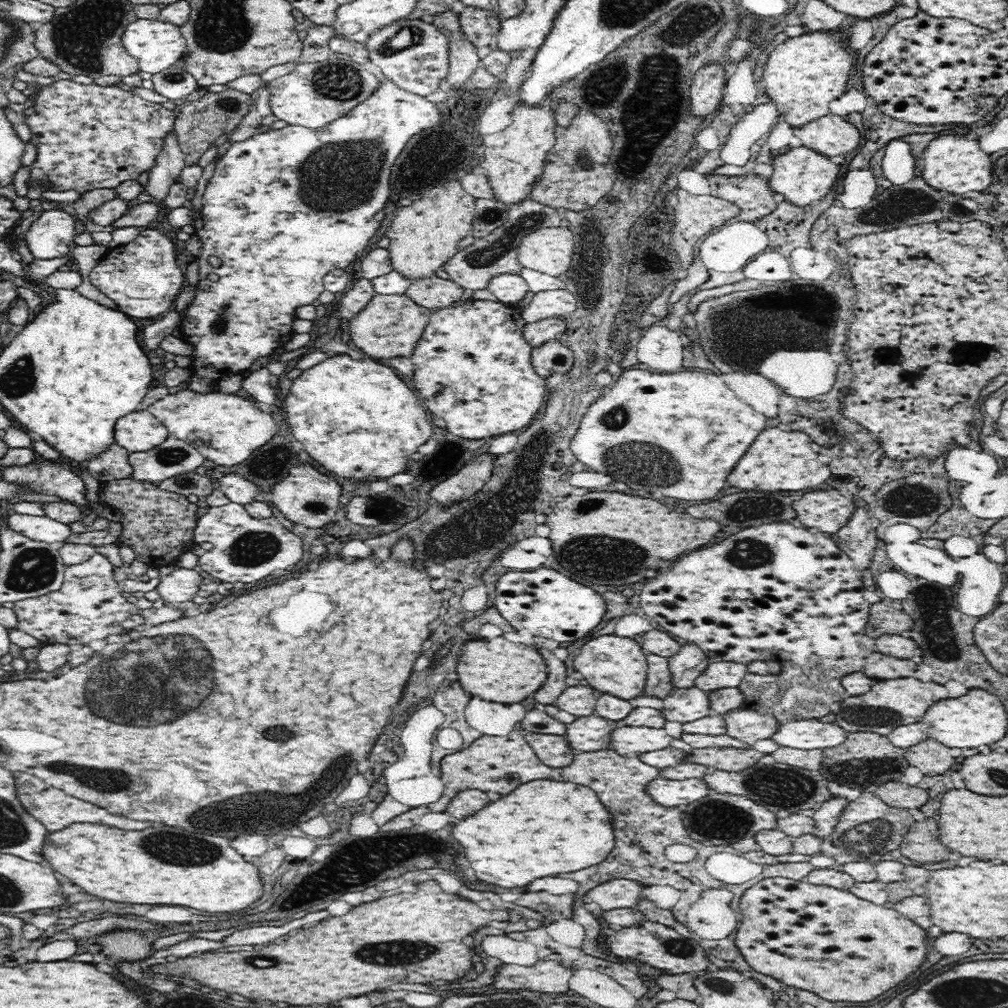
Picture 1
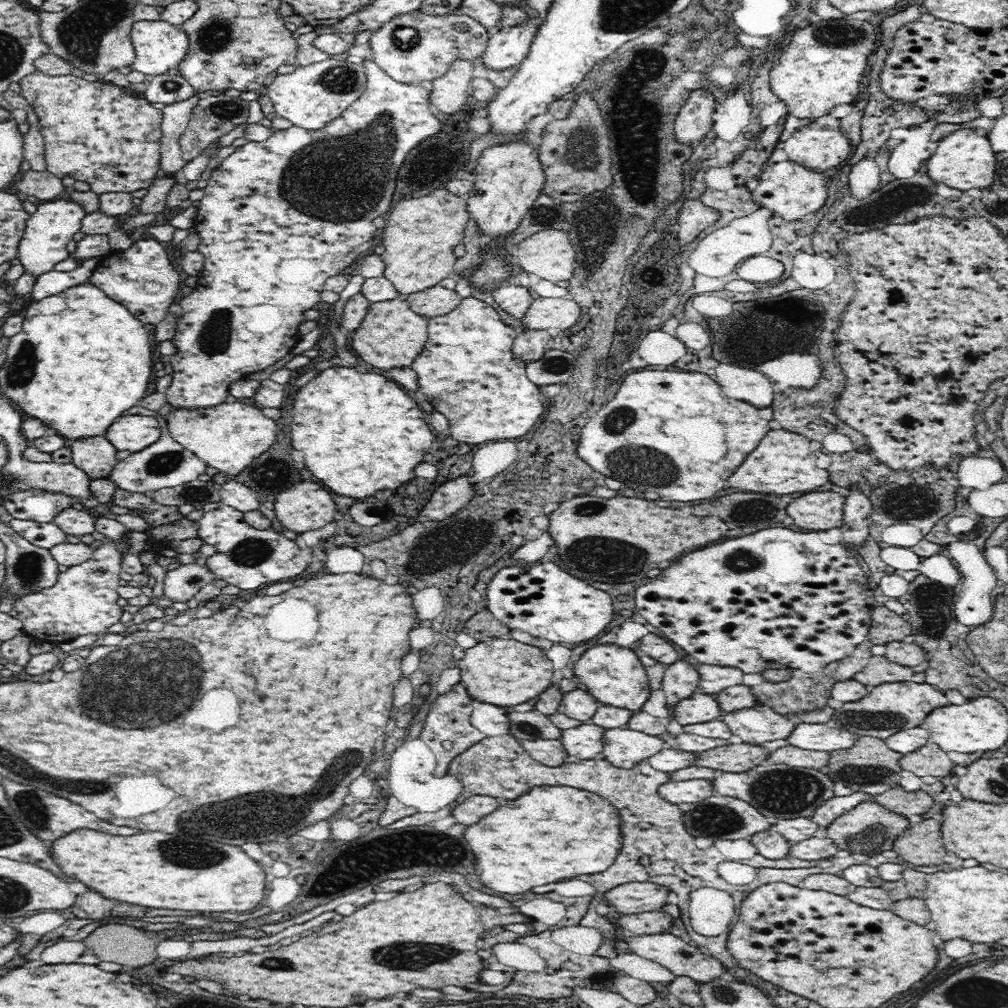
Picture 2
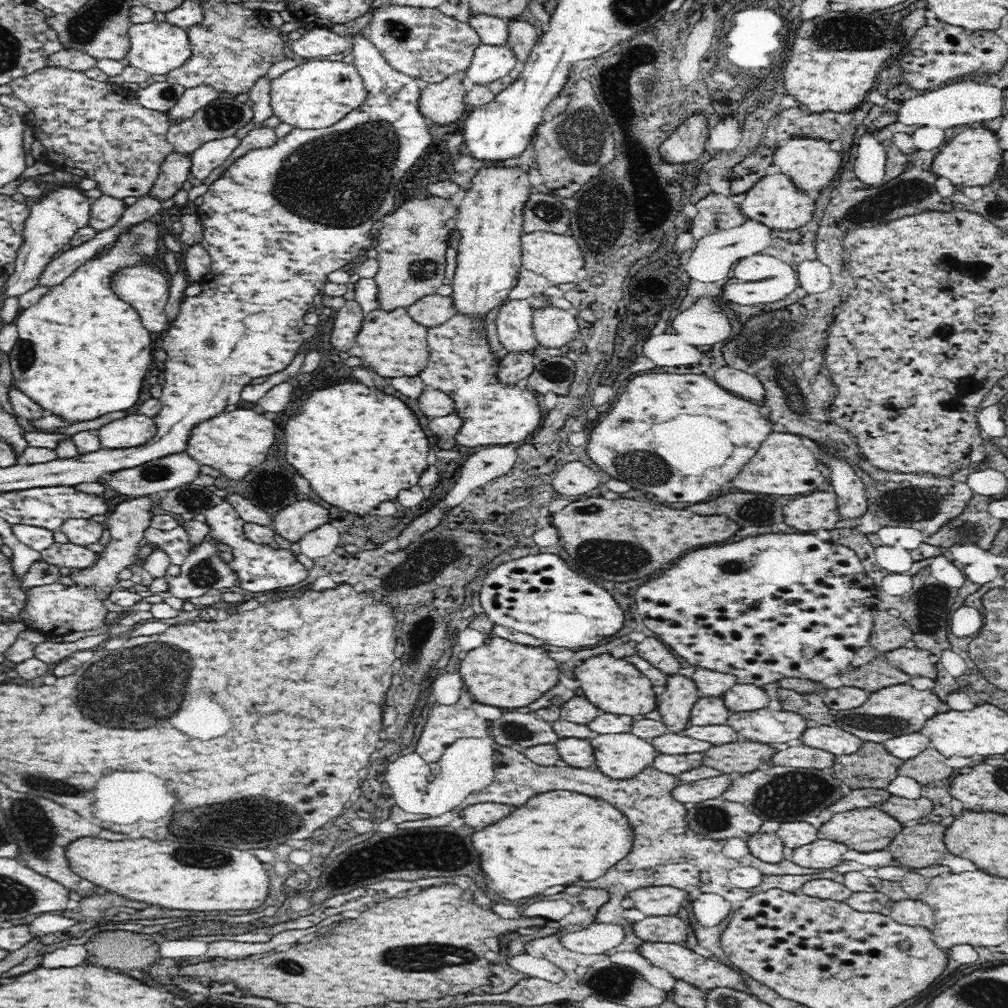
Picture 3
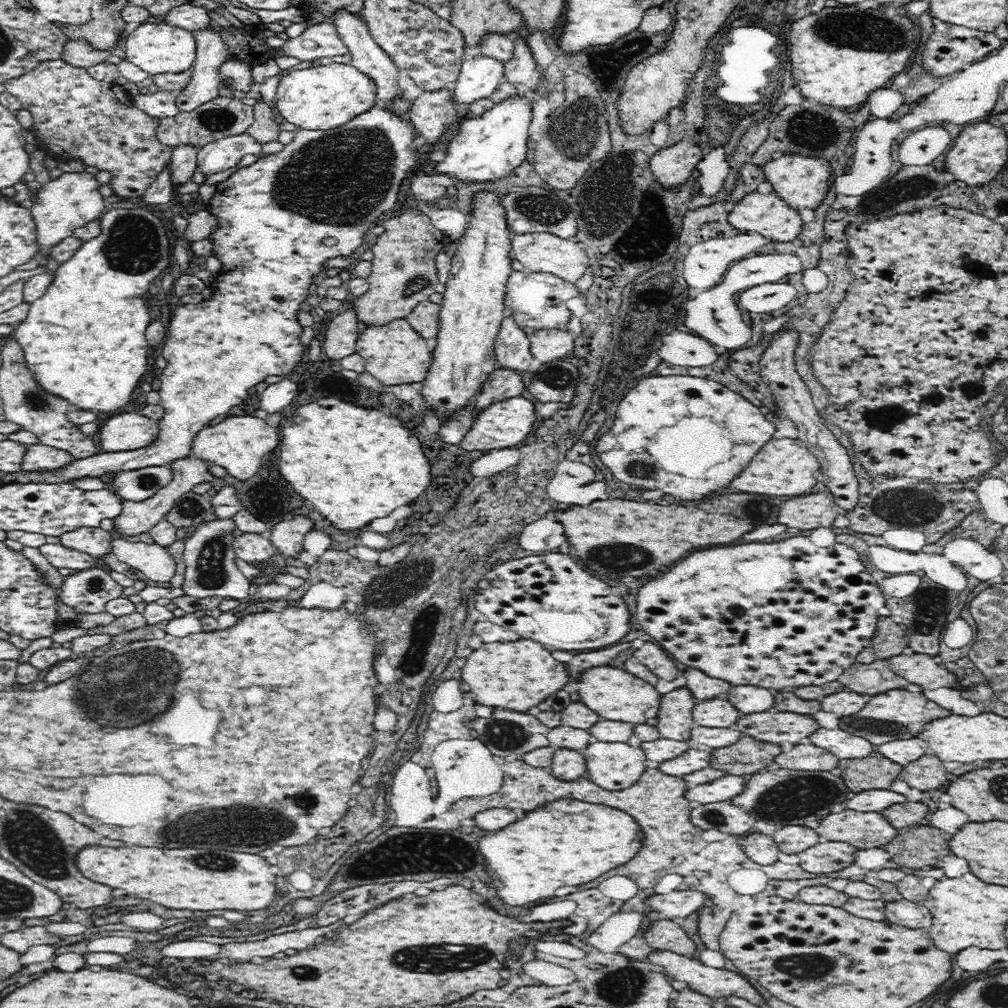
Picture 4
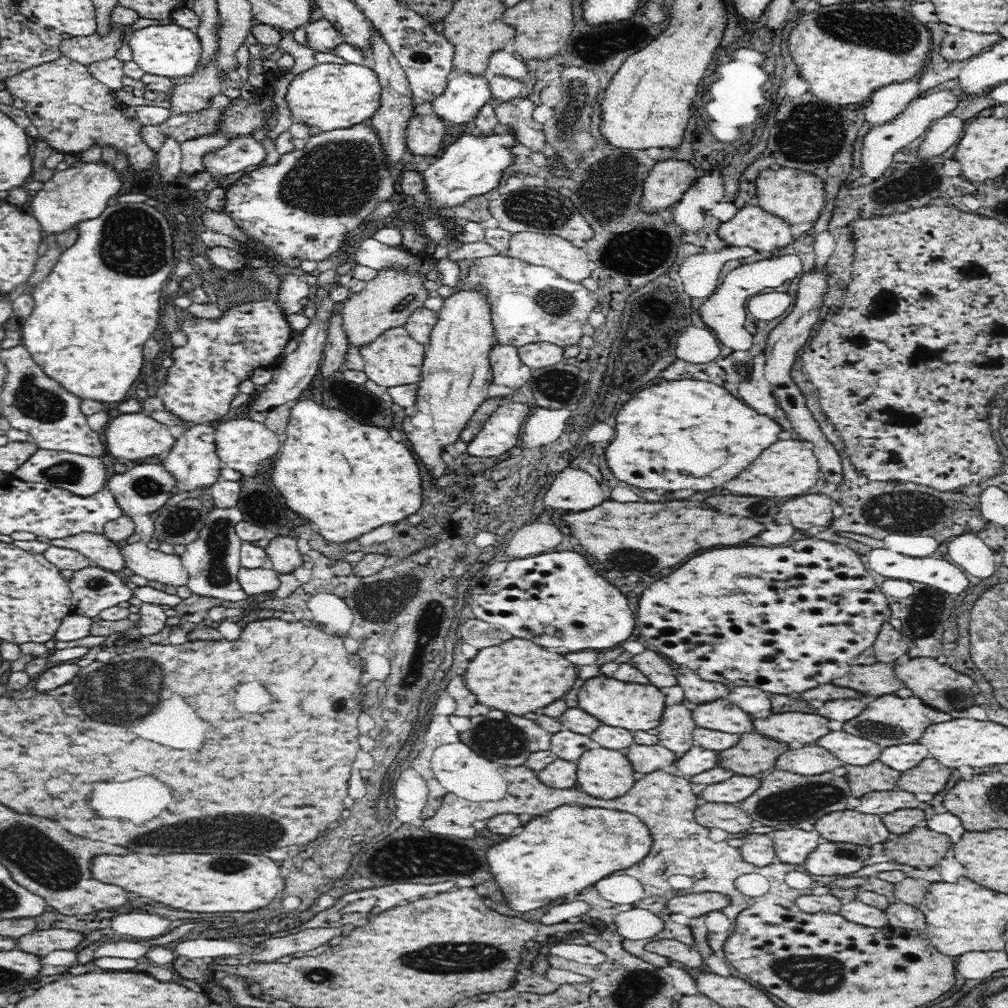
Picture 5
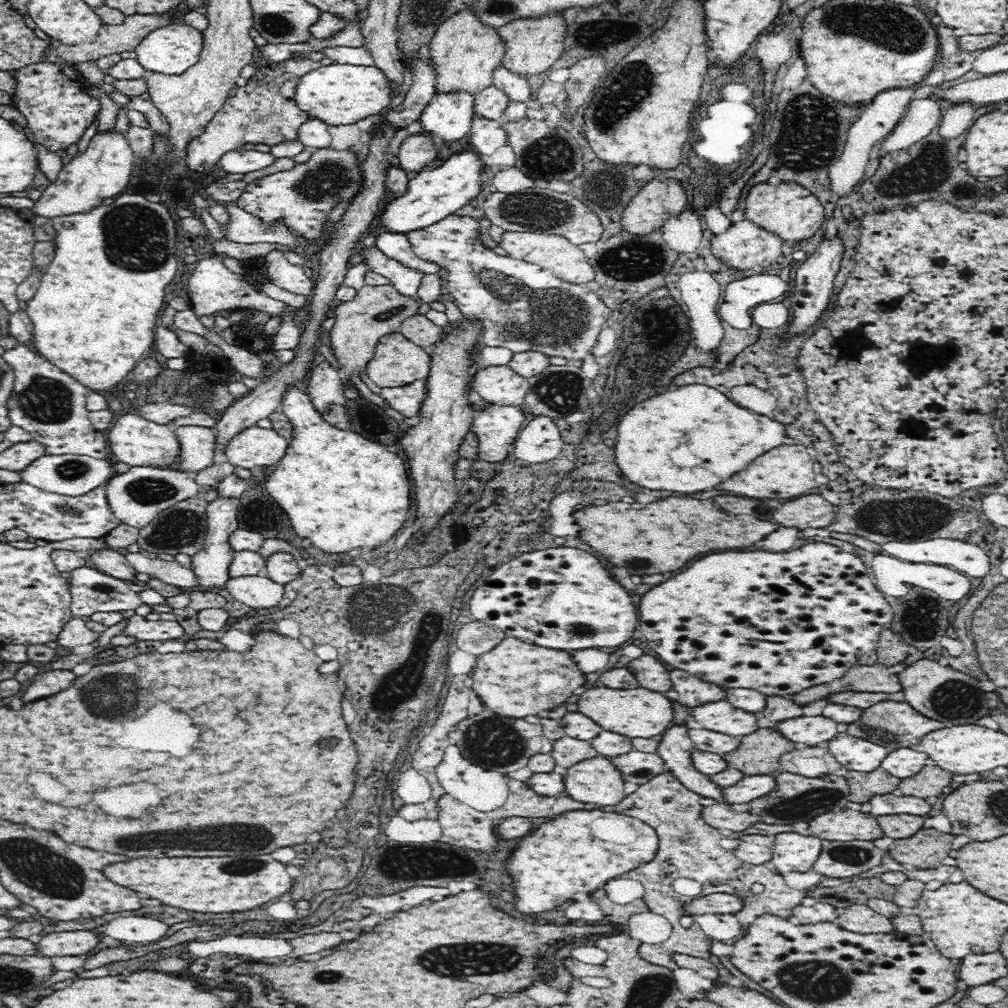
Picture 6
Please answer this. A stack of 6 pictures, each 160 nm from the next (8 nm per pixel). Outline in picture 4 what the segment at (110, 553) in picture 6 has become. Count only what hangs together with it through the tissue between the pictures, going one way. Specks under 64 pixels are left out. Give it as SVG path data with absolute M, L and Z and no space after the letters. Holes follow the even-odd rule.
M80 526L76 530L62 533L60 542L62 546L91 554L101 563L106 554L112 550L112 540L115 533L108 532L102 527Z

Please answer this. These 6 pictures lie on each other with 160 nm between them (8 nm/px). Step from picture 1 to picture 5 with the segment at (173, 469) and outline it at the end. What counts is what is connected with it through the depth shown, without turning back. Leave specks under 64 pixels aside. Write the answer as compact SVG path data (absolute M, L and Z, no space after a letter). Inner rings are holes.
M149 461L133 463L127 471L115 473L108 480L106 488L115 496L123 514L134 521L135 532L140 535L141 540L151 543L155 524L153 520L149 520L150 514L158 512L170 500L176 484L176 480L160 461Z

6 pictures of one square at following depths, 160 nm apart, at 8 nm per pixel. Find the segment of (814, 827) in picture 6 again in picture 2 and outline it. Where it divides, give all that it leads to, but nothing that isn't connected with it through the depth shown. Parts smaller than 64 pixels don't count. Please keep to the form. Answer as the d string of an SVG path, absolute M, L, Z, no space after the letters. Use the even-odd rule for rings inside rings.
M871 799L858 803L852 810L834 819L826 827L826 836L832 839L839 849L871 854L871 852L892 850L896 837L909 826L908 818L884 808Z

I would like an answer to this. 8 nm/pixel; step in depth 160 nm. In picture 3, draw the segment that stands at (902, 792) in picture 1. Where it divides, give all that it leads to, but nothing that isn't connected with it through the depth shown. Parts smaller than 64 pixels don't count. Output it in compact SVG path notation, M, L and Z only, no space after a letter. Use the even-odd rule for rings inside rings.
M890 795L890 798L882 802L880 808L904 824L908 820L918 820L931 814L933 805L932 801L924 796L917 799L905 799Z

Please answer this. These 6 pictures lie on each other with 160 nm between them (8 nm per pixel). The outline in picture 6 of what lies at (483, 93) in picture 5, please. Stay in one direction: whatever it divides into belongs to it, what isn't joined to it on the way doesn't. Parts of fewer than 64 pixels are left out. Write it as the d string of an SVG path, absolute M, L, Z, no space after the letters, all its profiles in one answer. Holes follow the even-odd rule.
M459 90L446 94L437 92L420 115L423 132L442 142L454 142L464 138L470 132L475 117L474 96Z

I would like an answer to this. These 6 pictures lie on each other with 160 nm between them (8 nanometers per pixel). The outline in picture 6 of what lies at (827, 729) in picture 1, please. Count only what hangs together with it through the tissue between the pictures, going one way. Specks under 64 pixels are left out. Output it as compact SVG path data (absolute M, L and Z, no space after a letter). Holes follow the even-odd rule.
M840 735L840 738L826 742L826 747L841 766L849 771L870 772L876 770L888 756L886 748L862 740L862 738L854 738L854 736Z

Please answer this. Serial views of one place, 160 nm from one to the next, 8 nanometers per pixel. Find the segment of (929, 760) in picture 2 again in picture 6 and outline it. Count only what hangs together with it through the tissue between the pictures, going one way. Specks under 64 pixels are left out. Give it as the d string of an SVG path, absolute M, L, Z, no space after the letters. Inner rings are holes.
M930 763L924 766L918 774L901 779L897 793L921 799L928 797L937 799L940 794L943 794L944 788L950 784L953 775L938 765Z

